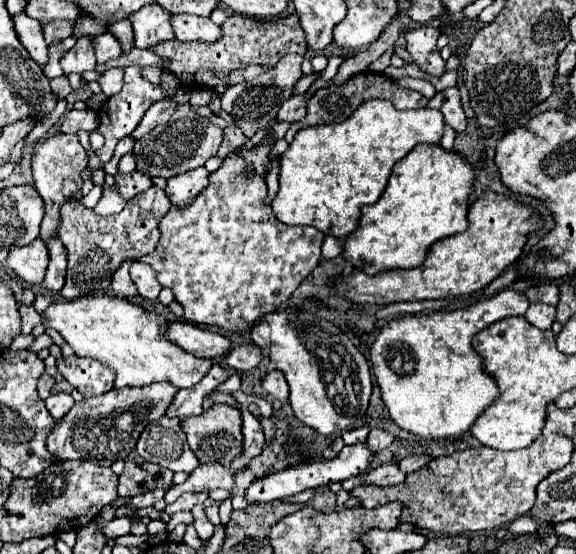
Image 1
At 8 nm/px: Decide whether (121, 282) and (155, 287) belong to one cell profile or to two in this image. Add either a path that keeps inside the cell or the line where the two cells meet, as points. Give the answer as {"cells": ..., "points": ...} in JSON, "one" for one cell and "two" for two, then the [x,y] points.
{"cells":"two","points":[[131,262],[130,275],[131,280],[133,280],[135,286],[137,287],[137,295]]}

